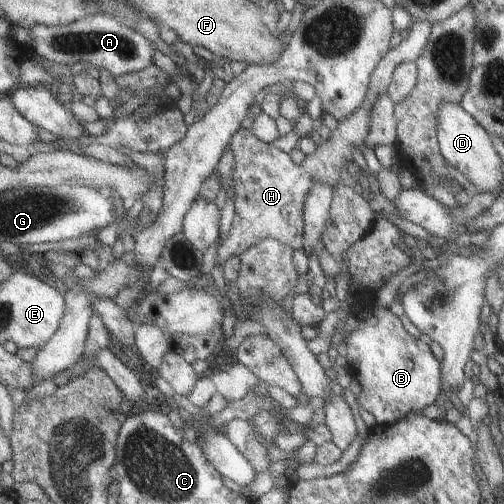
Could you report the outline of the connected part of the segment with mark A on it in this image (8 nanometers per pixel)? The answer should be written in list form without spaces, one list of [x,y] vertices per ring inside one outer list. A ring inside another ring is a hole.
[[[103,14],[55,27],[36,25],[23,31],[22,35],[25,36],[28,46],[33,48],[33,53],[49,63],[69,67],[77,62],[86,63],[95,69],[105,70],[113,79],[129,72],[138,72],[152,64],[154,50],[149,46],[149,42],[139,32]]]

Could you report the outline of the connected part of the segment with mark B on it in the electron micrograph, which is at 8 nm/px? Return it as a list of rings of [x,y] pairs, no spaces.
[[[373,303],[369,314],[359,322],[359,325],[342,339],[347,348],[346,370],[357,379],[361,392],[355,396],[357,406],[363,408],[375,419],[376,425],[391,425],[404,418],[409,413],[421,410],[435,402],[442,390],[441,366],[430,352],[427,344],[415,339],[402,328],[397,316],[391,314],[388,308],[374,308]]]

